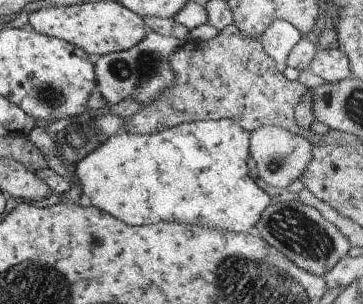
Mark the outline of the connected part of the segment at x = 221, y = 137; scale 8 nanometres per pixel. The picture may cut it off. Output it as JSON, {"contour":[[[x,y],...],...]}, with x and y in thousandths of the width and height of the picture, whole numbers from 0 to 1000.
{"contour":[[[636,391],[532,398],[402,444],[350,438],[339,424],[284,454],[262,493],[212,533],[204,572],[256,681],[339,724],[355,743],[427,737],[449,724],[686,766],[747,664],[730,628],[686,582],[686,464],[689,434]]]}

